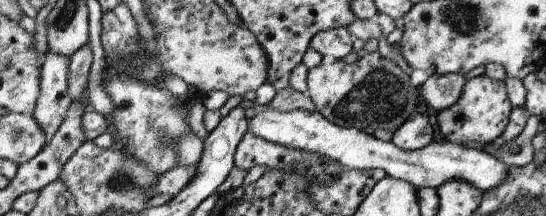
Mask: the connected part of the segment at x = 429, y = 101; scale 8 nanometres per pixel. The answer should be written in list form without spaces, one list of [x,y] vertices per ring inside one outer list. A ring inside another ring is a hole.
[[[458,73],[429,75],[425,83],[419,87],[422,101],[437,112],[443,112],[461,98],[465,84],[465,78]]]

